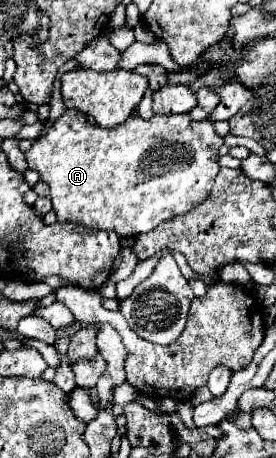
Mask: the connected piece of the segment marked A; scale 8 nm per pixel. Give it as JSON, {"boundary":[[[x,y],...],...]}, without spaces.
{"boundary":[[[66,109],[48,133],[38,137],[24,155],[28,169],[38,171],[42,181],[50,185],[52,209],[60,223],[78,223],[86,229],[118,231],[120,237],[130,237],[148,233],[160,223],[174,219],[174,215],[182,215],[198,207],[210,195],[220,171],[220,145],[222,137],[214,133],[212,121],[192,121],[188,115],[154,115],[148,121],[140,115],[132,115],[118,127],[102,129],[98,125],[90,125],[84,119],[84,113]]]}

